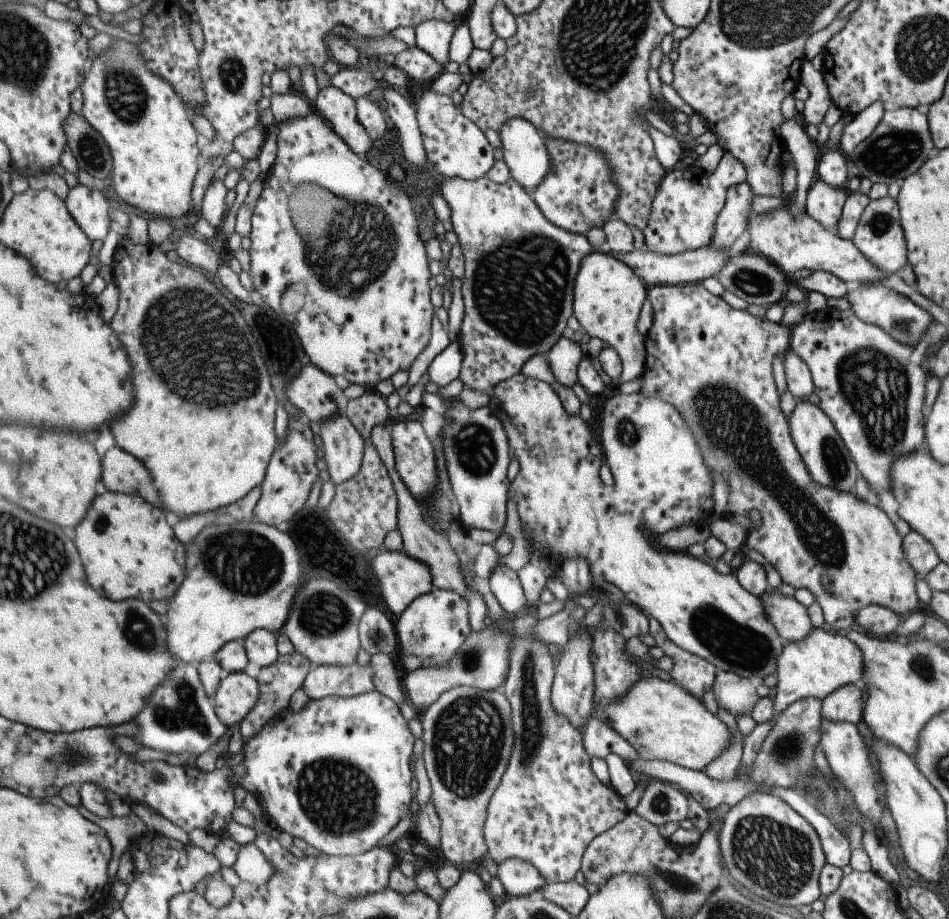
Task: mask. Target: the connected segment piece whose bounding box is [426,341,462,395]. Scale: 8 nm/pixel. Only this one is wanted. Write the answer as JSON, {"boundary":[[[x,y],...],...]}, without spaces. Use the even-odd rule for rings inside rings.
{"boundary":[[[451,341],[432,359],[426,373],[428,381],[438,386],[437,391],[434,393],[435,395],[441,388],[447,386],[451,380],[458,378],[461,363],[462,352],[457,341]]]}

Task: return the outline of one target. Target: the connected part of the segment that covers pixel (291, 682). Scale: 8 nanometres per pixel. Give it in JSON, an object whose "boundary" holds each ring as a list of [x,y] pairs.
{"boundary":[[[292,651],[286,655],[278,655],[278,659],[268,667],[252,670],[255,680],[258,681],[260,696],[255,708],[238,724],[243,742],[242,746],[244,746],[262,725],[271,720],[276,712],[287,709],[291,694],[298,688],[302,688],[303,679],[310,668],[311,664],[309,664],[307,659],[304,659],[298,652]]]}

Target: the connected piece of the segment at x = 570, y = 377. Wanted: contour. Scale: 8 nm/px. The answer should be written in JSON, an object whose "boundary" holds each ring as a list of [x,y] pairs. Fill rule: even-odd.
{"boundary":[[[569,333],[563,334],[552,344],[547,352],[547,362],[555,380],[571,387],[576,383],[576,368],[583,354],[579,343],[571,341]]]}

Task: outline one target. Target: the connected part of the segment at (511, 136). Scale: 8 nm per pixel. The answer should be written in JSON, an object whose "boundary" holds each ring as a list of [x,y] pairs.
{"boundary":[[[517,117],[507,119],[496,132],[501,144],[502,159],[510,177],[531,193],[536,184],[550,171],[549,159],[540,132],[526,120]]]}

